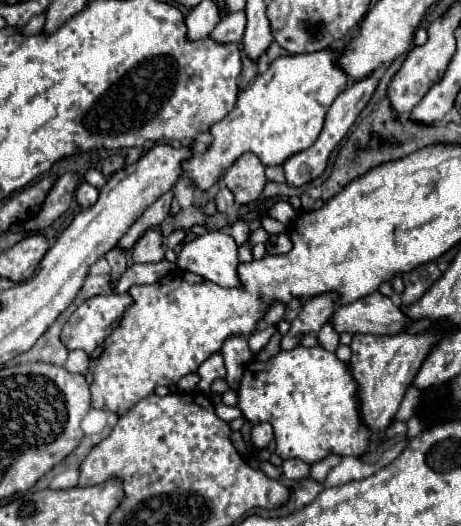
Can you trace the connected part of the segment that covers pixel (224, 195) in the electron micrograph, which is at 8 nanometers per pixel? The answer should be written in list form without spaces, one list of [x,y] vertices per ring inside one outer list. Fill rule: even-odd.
[[[220,185],[218,193],[216,193],[216,207],[218,207],[218,211],[224,213],[232,203],[234,203],[234,197],[232,197],[230,189],[226,185]]]

